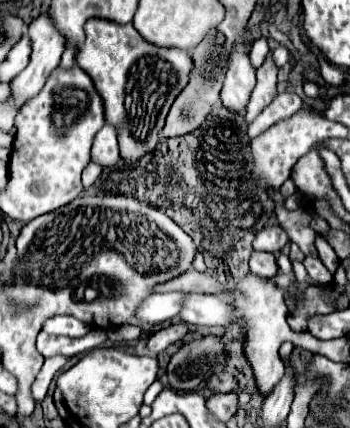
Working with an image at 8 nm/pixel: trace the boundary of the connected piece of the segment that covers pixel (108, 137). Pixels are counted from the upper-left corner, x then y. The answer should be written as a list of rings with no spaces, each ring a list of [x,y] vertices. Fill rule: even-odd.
[[[105,124],[93,142],[91,148],[91,160],[101,164],[101,166],[113,166],[119,160],[119,142],[115,136],[115,128],[111,128],[111,124]]]

